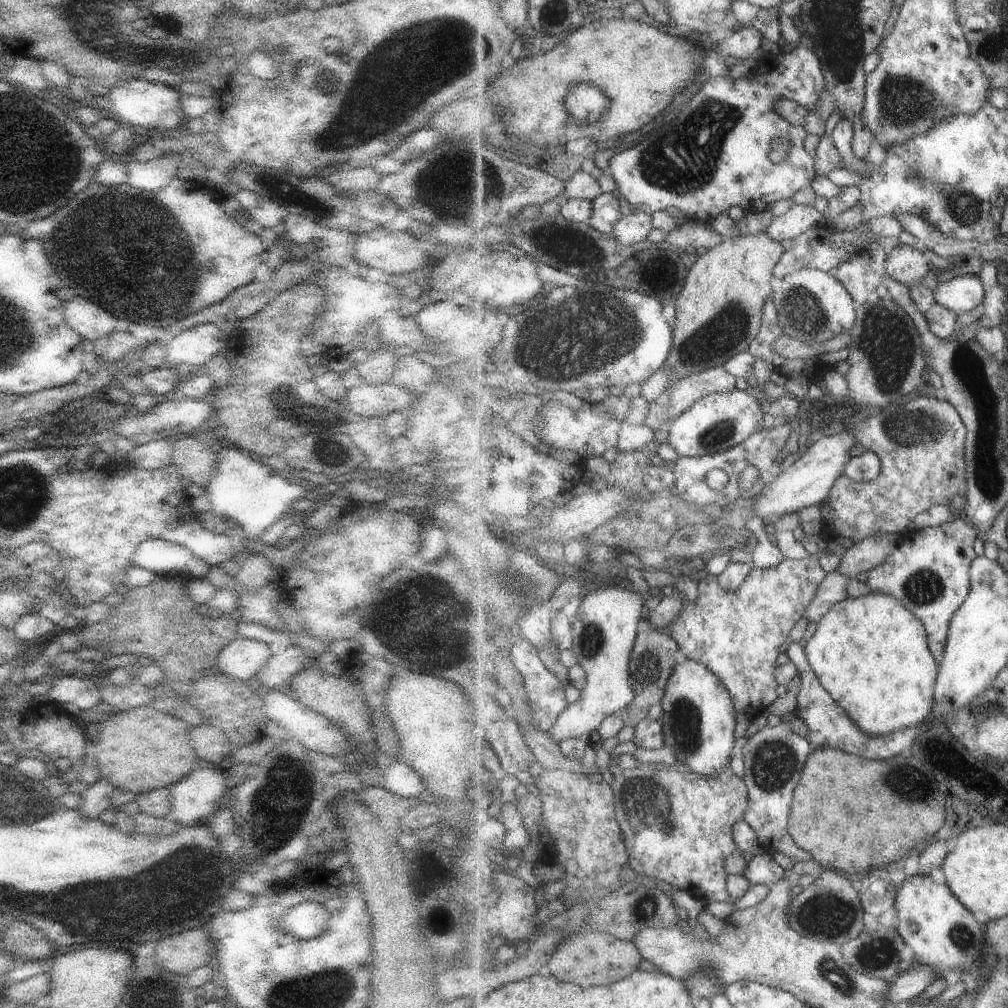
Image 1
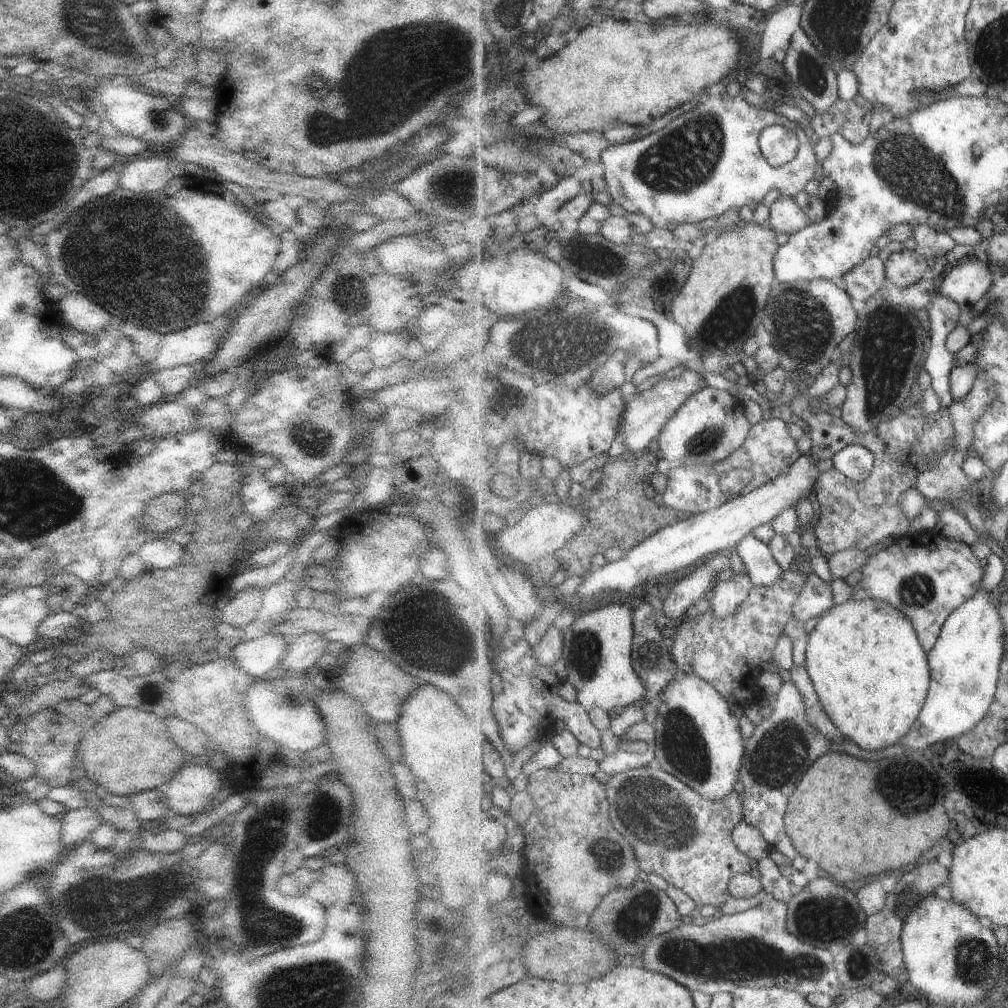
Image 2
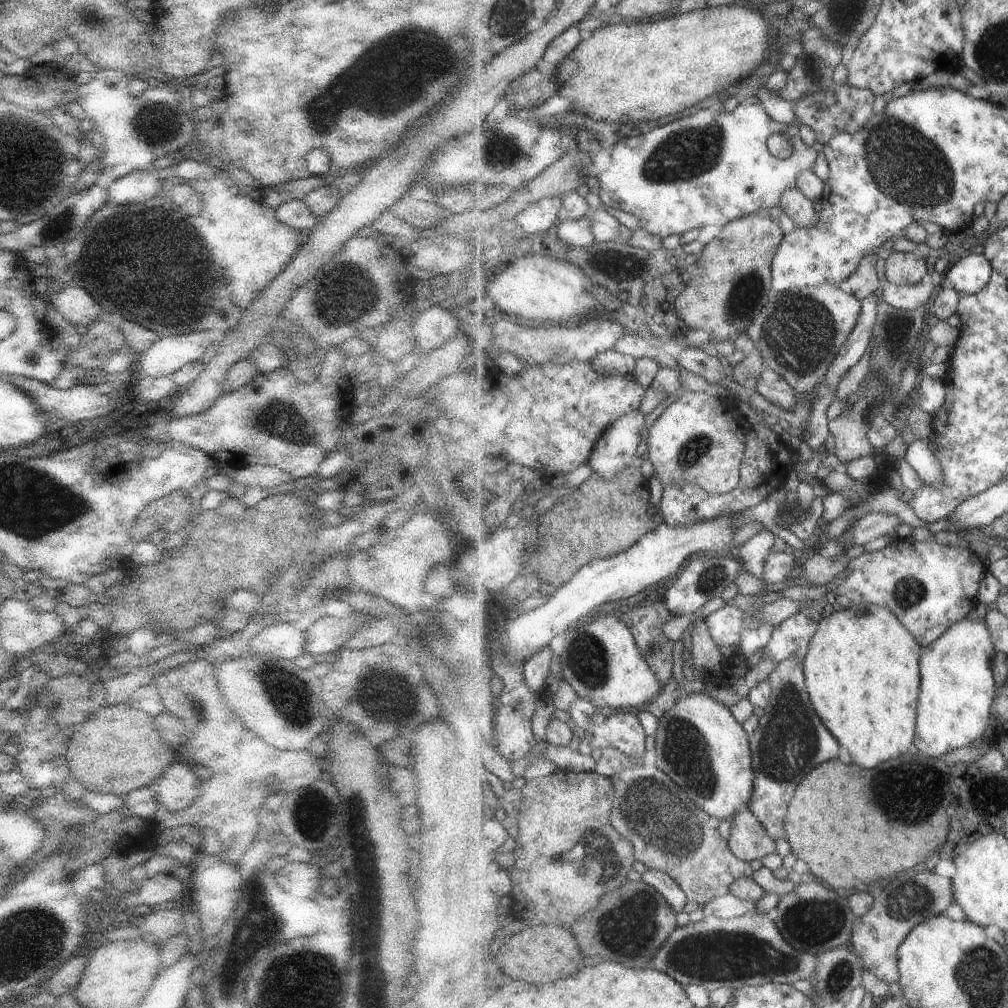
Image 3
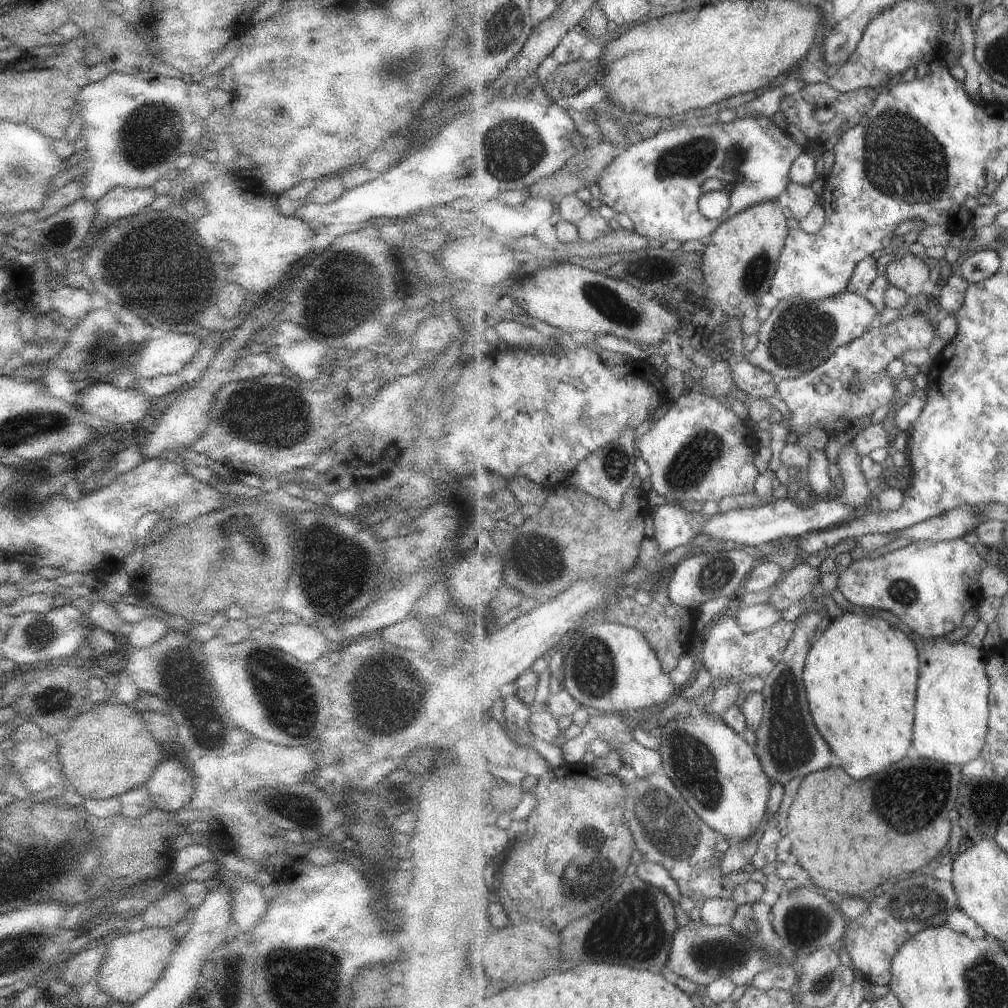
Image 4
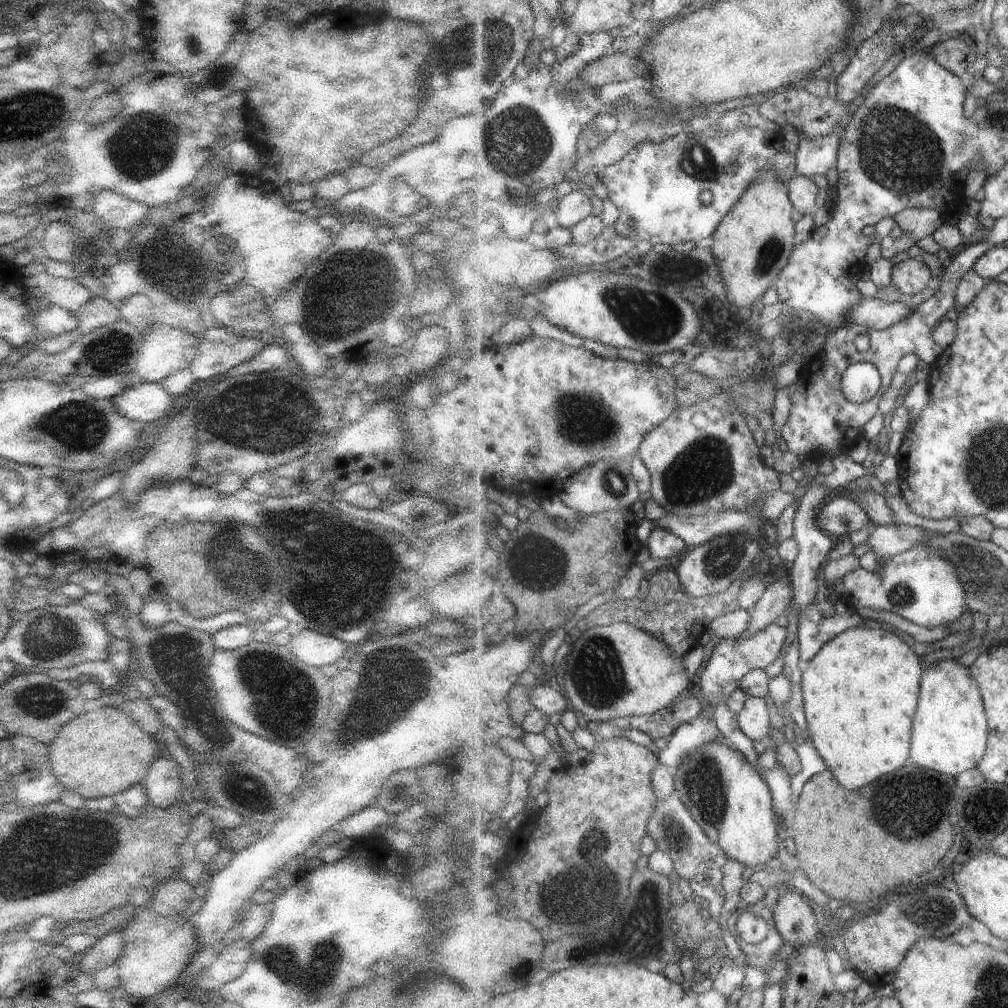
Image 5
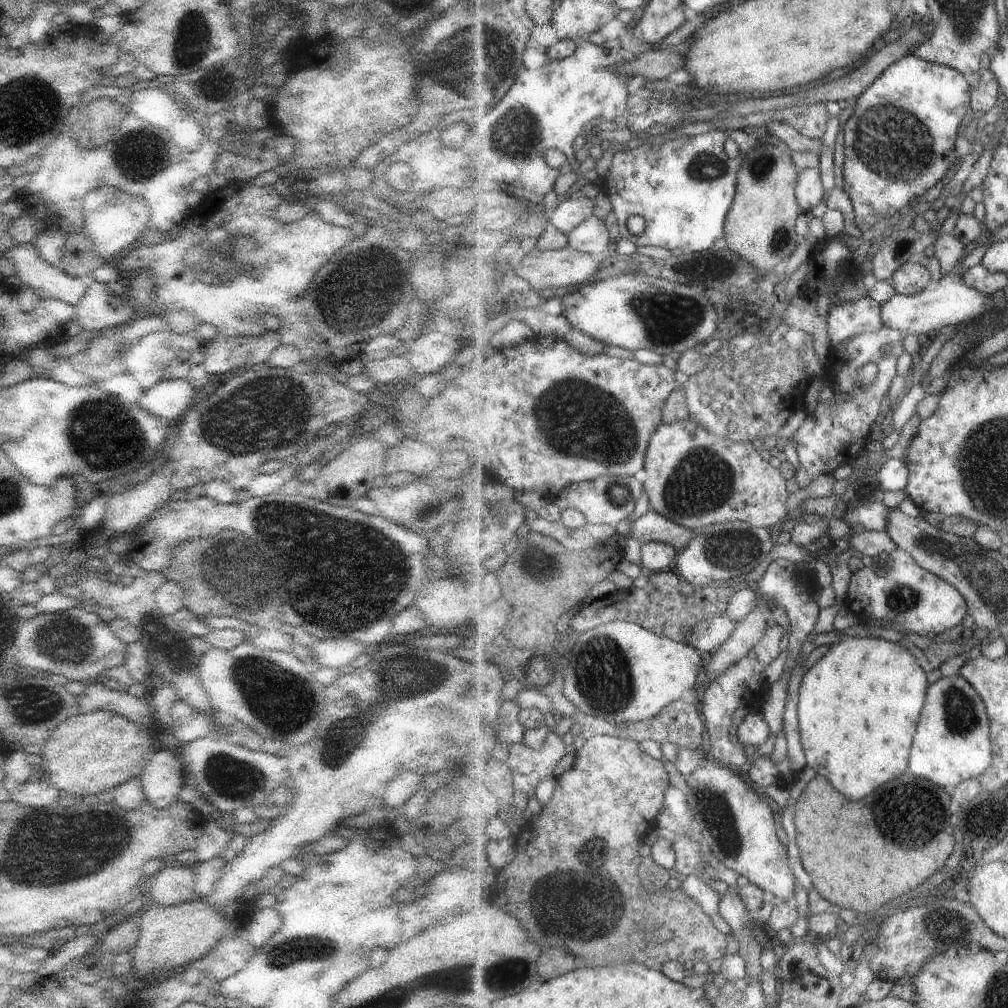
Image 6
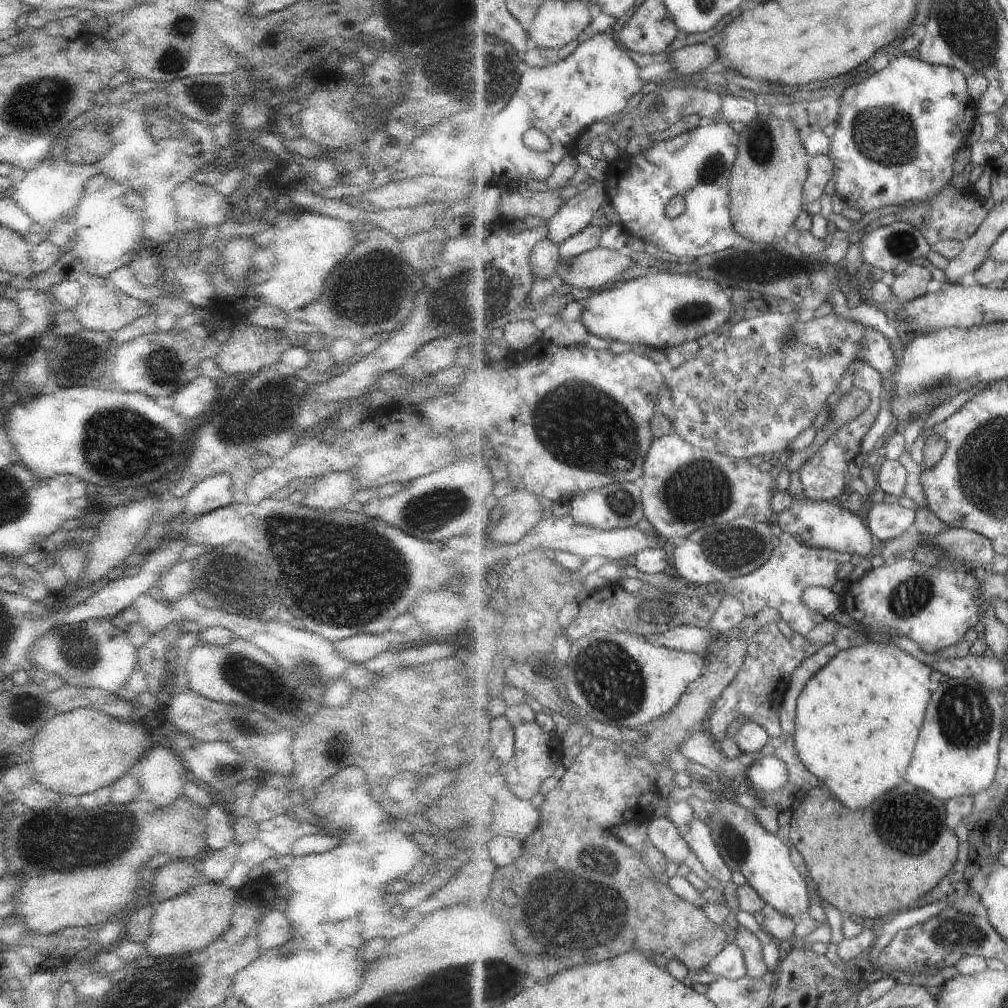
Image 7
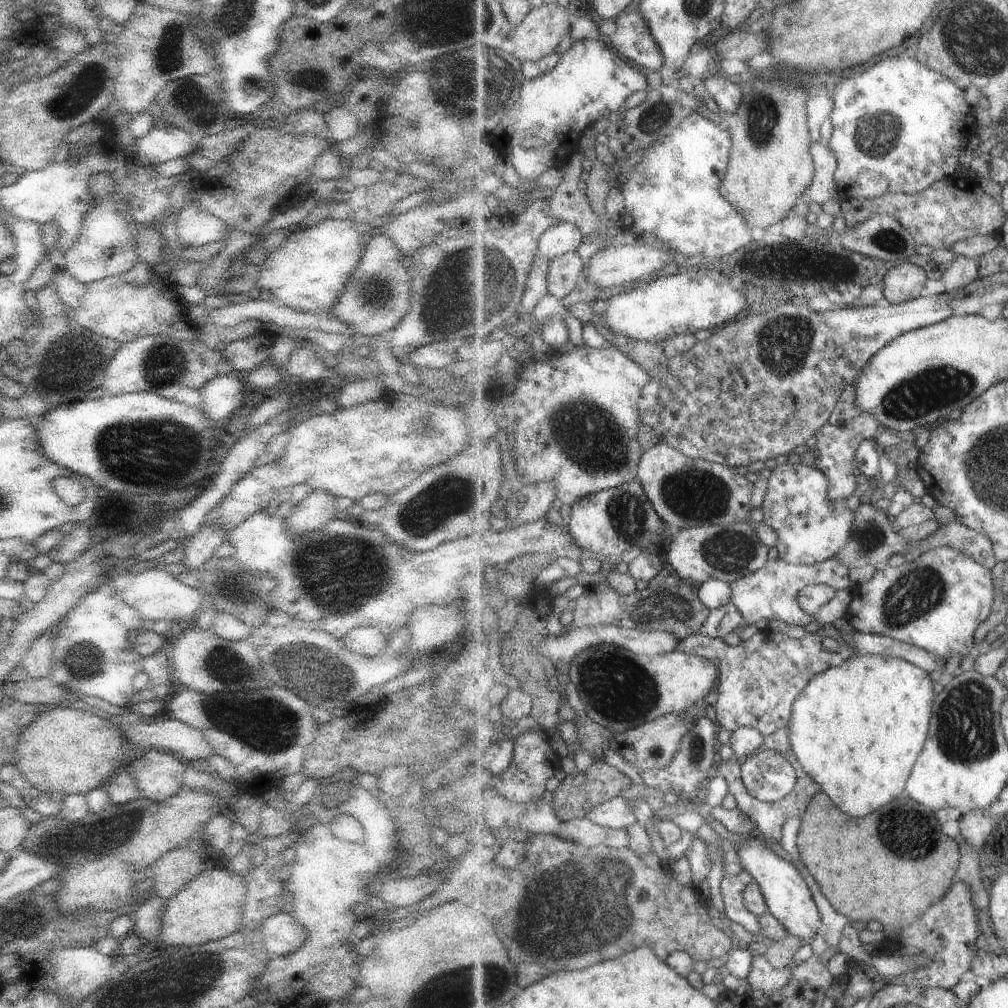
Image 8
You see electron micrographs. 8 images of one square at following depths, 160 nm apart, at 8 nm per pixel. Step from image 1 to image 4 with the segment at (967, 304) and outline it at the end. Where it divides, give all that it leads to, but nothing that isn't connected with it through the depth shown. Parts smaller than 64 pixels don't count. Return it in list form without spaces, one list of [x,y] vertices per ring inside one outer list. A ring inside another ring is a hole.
[[[977,249],[960,264],[960,274],[969,284],[977,284],[994,276],[1001,269],[1002,258],[997,250]]]

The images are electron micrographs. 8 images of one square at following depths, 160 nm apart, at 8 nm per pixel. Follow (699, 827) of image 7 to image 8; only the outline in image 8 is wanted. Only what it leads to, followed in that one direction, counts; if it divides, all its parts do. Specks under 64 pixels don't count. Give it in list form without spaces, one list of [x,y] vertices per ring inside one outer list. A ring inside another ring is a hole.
[[[744,869],[736,876],[724,874],[720,884],[720,892],[724,903],[725,915],[730,921],[738,923],[750,934],[754,934],[759,940],[768,945],[771,940],[761,932],[759,916],[753,914],[745,906],[745,890],[753,881],[753,876]]]

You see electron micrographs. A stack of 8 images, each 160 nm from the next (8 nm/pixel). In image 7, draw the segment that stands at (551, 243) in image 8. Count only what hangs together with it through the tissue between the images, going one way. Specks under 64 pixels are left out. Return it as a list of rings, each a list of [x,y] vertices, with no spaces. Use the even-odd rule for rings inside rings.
[[[597,181],[586,191],[577,192],[545,224],[547,239],[561,244],[579,234],[592,222],[595,213],[609,199],[604,181]]]

